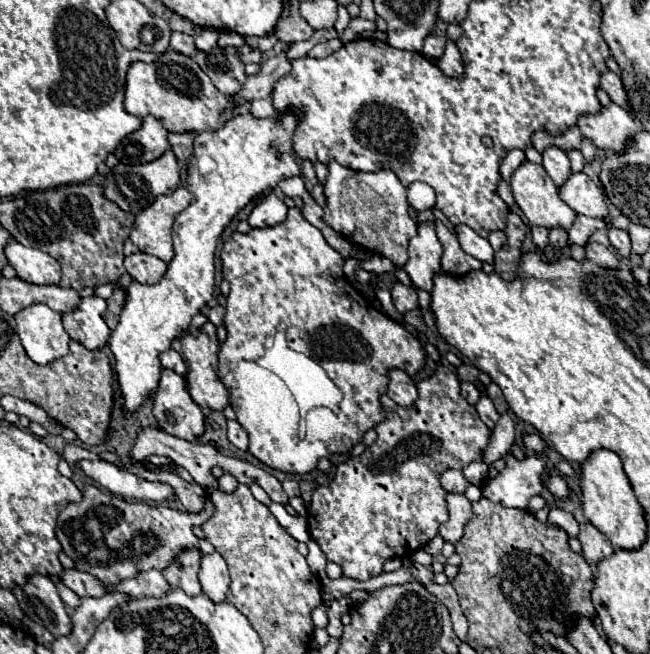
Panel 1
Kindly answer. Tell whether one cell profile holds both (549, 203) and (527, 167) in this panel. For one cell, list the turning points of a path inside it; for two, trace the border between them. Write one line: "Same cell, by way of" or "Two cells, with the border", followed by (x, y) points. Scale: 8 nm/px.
Same cell, by way of (539, 184)

